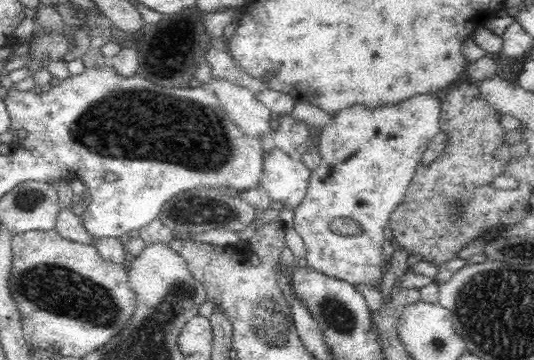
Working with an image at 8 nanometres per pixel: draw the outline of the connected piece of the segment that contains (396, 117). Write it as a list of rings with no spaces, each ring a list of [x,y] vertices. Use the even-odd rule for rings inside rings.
[[[420,93],[408,97],[397,104],[380,105],[370,108],[365,104],[353,104],[341,108],[323,126],[319,136],[320,164],[310,171],[307,192],[302,203],[294,209],[294,228],[301,235],[306,249],[306,260],[317,272],[358,286],[379,286],[383,282],[383,242],[385,224],[390,221],[390,214],[405,196],[407,187],[421,165],[420,158],[431,139],[440,131],[440,96],[441,93]],[[335,218],[351,218],[362,228],[359,235],[344,236],[333,233],[331,221]]]

